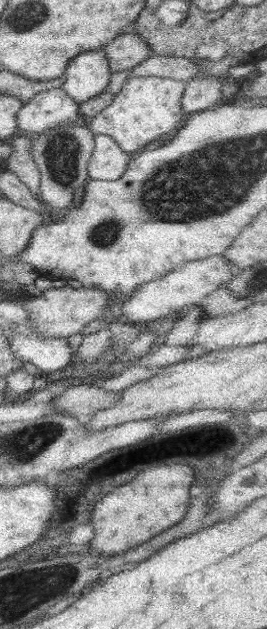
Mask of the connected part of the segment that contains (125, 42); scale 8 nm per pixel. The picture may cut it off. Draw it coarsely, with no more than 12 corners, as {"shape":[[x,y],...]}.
{"shape":[[127,30],[108,42],[112,72],[128,71],[153,55]]}

